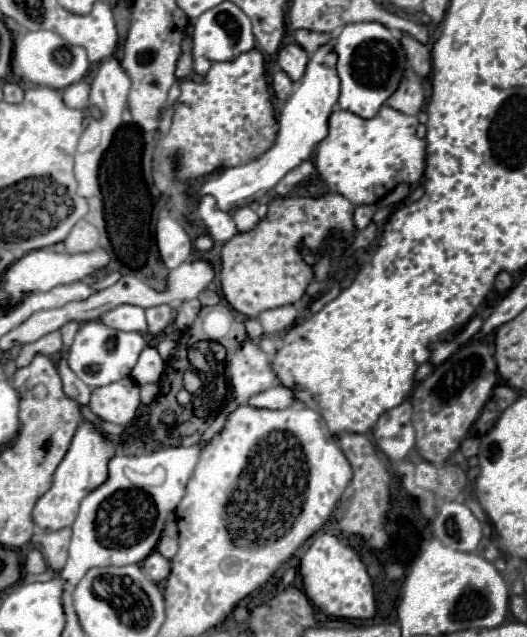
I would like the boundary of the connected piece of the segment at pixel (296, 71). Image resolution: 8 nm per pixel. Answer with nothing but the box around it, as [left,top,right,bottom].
[278,43,308,81]

